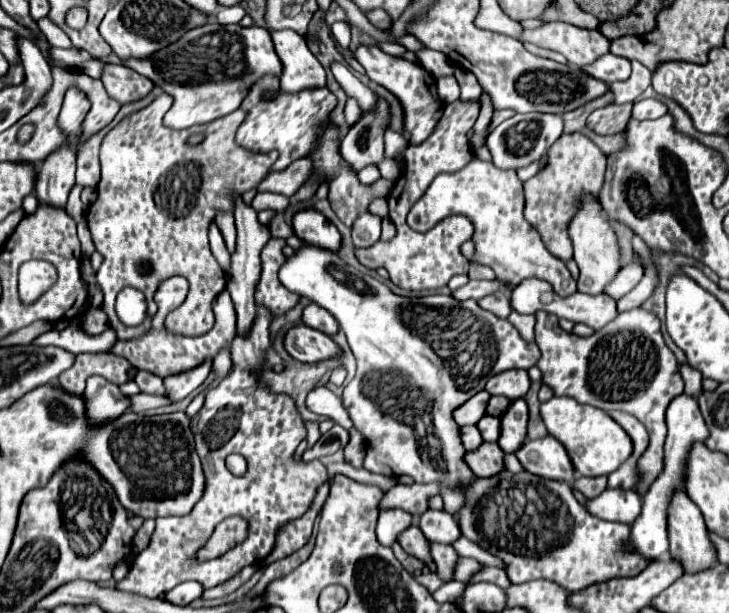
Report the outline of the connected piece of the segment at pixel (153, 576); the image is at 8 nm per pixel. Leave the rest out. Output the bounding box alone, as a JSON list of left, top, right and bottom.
[117,307,329,597]

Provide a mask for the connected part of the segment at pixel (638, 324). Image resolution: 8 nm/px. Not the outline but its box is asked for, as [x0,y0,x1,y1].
[535,309,683,497]

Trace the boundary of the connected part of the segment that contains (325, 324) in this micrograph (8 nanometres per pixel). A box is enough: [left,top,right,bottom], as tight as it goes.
[303,303,339,335]

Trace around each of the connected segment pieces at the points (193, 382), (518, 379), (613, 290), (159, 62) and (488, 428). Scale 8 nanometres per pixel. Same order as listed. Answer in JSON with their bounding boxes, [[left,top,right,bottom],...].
[[163,361,211,399],[485,369,531,401],[605,253,643,299],[125,21,283,129],[477,415,501,443]]

